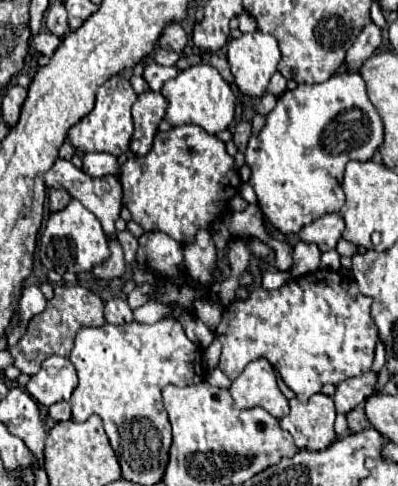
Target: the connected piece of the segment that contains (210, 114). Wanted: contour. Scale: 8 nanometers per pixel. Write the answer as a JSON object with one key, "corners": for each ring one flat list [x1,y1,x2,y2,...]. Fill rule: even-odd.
{"corners":[[197,64,179,72,177,78,165,82,165,86,161,88,161,94,169,102,165,110,165,120,171,126,197,124,209,134,219,134,227,130,235,114,235,94,211,64]]}

